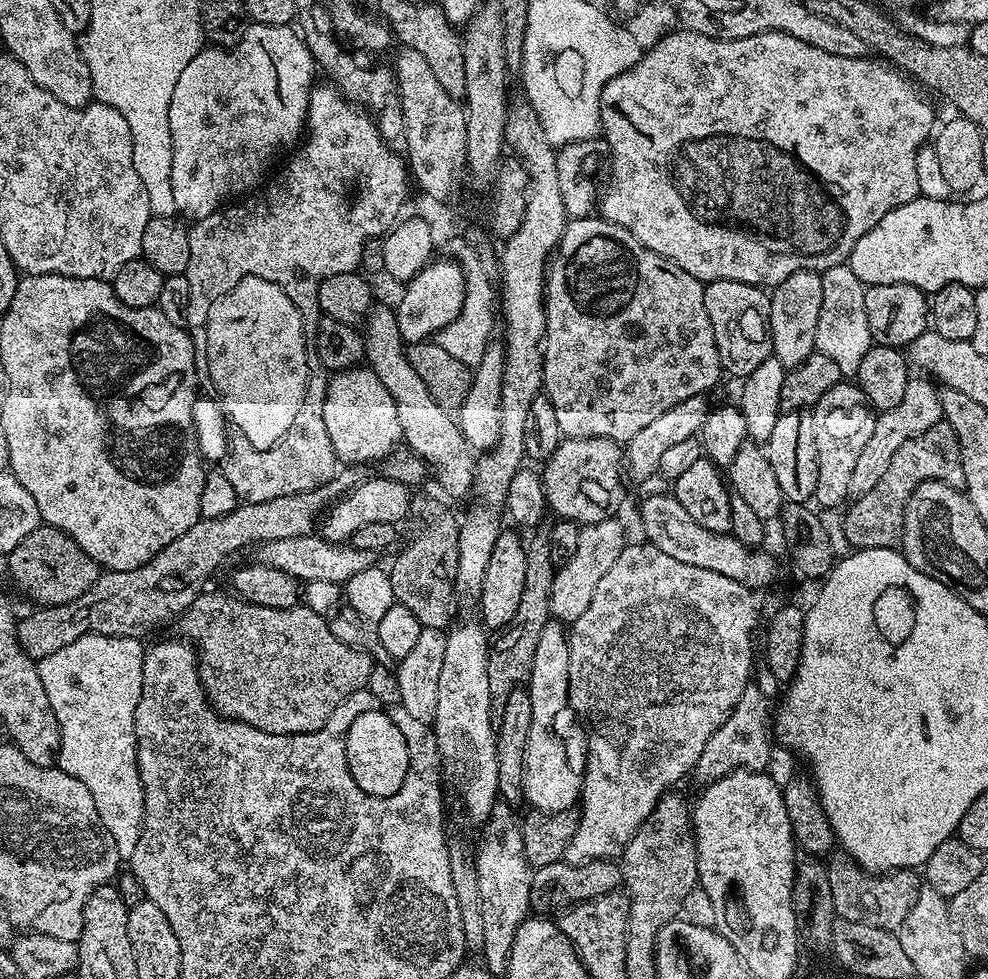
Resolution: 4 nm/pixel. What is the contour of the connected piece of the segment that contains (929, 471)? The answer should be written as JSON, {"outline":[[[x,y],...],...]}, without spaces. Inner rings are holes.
{"outline":[[[943,422],[930,426],[930,430],[926,430],[926,434],[918,434],[918,438],[910,438],[902,442],[901,448],[894,453],[894,458],[890,458],[890,466],[886,466],[886,474],[878,478],[878,483],[870,489],[869,493],[853,499],[847,505],[848,513],[843,513],[842,519],[849,545],[856,550],[899,549],[910,494],[914,494],[917,486],[927,480],[942,480],[946,486],[959,489],[963,489],[966,482],[958,438],[952,427]]]}

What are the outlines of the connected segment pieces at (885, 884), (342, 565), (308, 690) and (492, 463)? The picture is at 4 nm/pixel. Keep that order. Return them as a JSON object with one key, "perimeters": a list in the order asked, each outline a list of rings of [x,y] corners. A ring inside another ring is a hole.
{"perimeters":[[[[833,855],[826,864],[830,878],[830,895],[834,897],[837,917],[850,922],[862,922],[866,926],[899,930],[902,922],[906,922],[906,914],[910,914],[910,906],[918,902],[922,887],[921,877],[911,868],[897,868],[894,872],[883,874],[865,872],[860,865],[853,862],[851,856],[839,855]]],[[[321,535],[299,536],[298,538],[278,538],[255,545],[255,563],[265,564],[274,570],[282,570],[295,580],[307,582],[334,582],[343,585],[347,580],[374,564],[373,553],[352,547],[351,543],[333,544]]],[[[225,592],[197,595],[195,602],[178,618],[179,635],[195,647],[200,685],[204,687],[213,712],[225,720],[240,720],[263,732],[297,736],[300,732],[324,728],[342,702],[349,700],[355,692],[367,689],[374,663],[372,657],[349,642],[338,642],[325,617],[303,606],[258,606]]],[[[513,103],[508,110],[504,130],[504,142],[514,151],[515,159],[528,171],[528,202],[518,230],[503,241],[504,253],[500,256],[500,272],[503,275],[502,308],[504,324],[508,330],[505,351],[505,373],[502,375],[501,433],[495,445],[476,460],[475,485],[476,508],[465,514],[459,525],[458,564],[455,574],[455,591],[462,597],[479,597],[482,581],[486,579],[486,566],[490,566],[490,554],[494,554],[494,542],[502,531],[500,516],[505,511],[511,479],[525,463],[526,417],[530,402],[541,395],[544,387],[544,335],[546,334],[546,269],[560,246],[564,227],[569,216],[564,209],[562,193],[558,188],[557,149],[546,138],[534,114],[531,104]]]]}

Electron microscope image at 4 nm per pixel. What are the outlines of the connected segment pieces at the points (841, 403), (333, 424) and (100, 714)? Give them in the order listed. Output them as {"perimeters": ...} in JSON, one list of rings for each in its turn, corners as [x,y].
{"perimeters":[[[[841,382],[822,394],[811,414],[814,445],[818,446],[818,486],[814,500],[824,508],[836,508],[849,499],[850,477],[870,434],[874,434],[877,413],[866,403],[862,390],[855,383]]],[[[368,366],[348,368],[329,379],[322,418],[326,422],[326,434],[330,434],[336,459],[344,466],[372,464],[375,460],[383,462],[401,447],[404,439],[394,398]]],[[[88,633],[87,636],[62,646],[54,654],[39,661],[42,686],[46,686],[46,698],[50,698],[50,710],[58,718],[60,727],[60,751],[58,767],[70,778],[78,778],[94,798],[100,821],[106,826],[114,846],[118,846],[121,858],[131,858],[134,846],[144,829],[144,787],[136,761],[136,731],[134,714],[138,710],[138,698],[142,694],[145,645],[135,636],[103,636]]]]}

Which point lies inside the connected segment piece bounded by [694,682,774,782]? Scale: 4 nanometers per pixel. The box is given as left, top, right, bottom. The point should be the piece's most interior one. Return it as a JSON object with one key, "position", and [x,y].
{"position":[744,742]}

